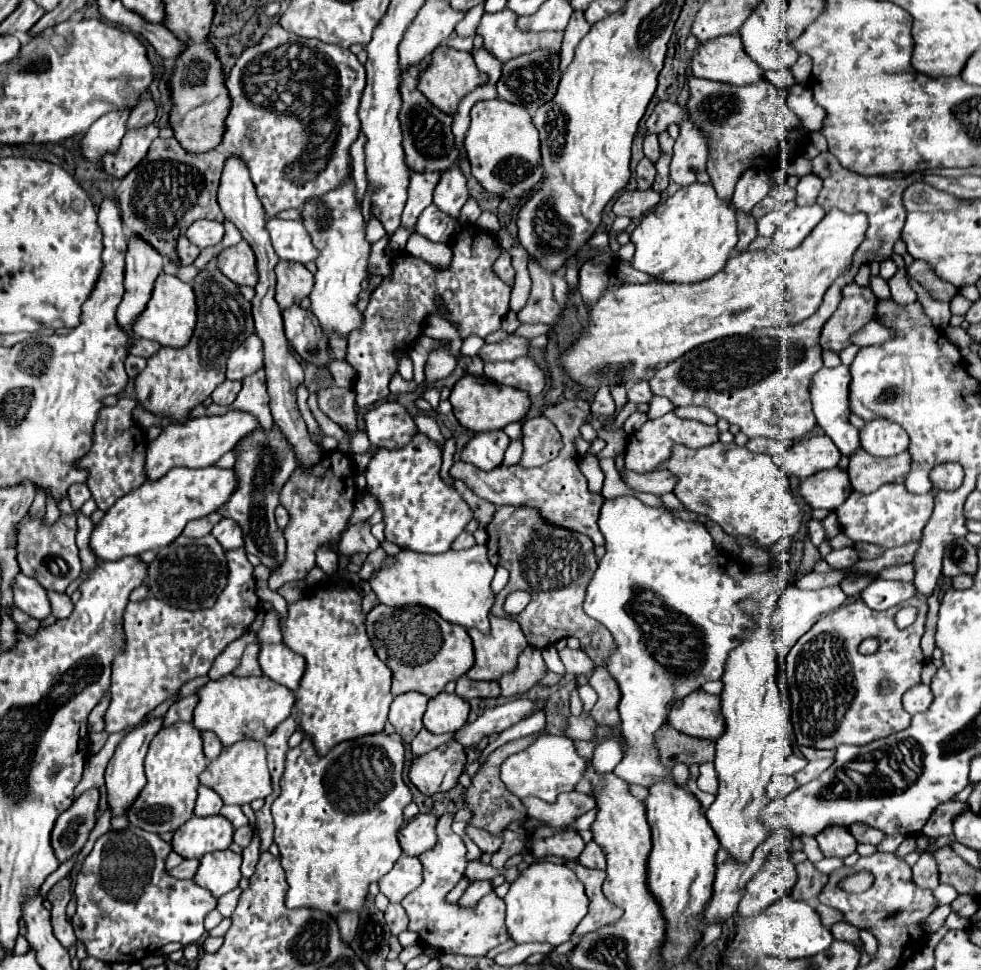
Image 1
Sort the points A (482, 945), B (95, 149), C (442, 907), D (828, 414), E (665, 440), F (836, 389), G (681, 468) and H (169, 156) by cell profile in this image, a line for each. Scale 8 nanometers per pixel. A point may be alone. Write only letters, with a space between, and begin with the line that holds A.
A C
B
D F
E
G
H

